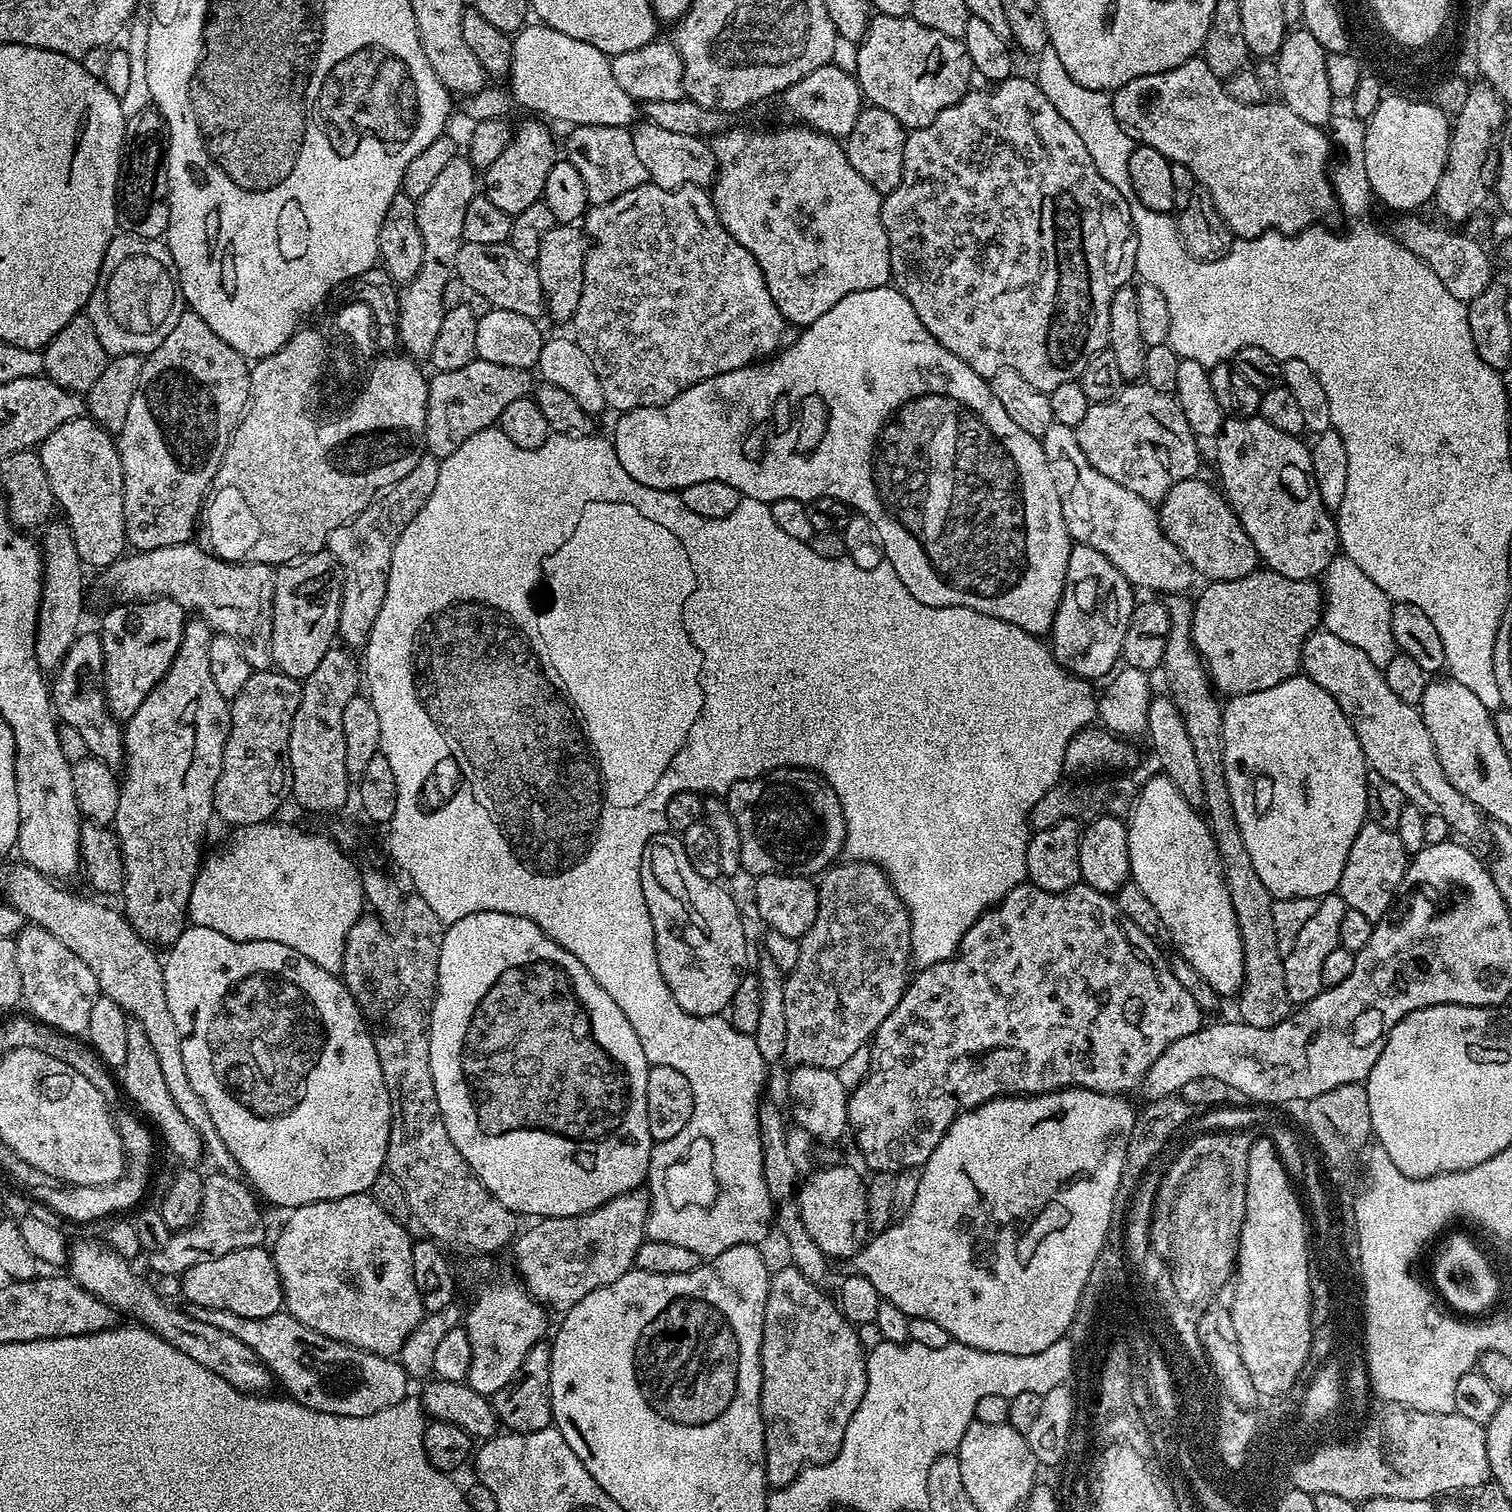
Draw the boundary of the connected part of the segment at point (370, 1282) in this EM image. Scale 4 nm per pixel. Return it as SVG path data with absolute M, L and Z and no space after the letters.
M359 1192L350 1194L346 1198L334 1198L333 1200L323 1200L313 1204L303 1204L300 1208L291 1209L287 1213L288 1221L280 1228L280 1233L276 1236L276 1245L271 1245L272 1260L276 1263L276 1269L282 1282L284 1291L284 1308L302 1326L310 1326L310 1330L318 1330L318 1334L326 1334L326 1338L334 1338L343 1344L349 1344L355 1348L361 1348L367 1352L373 1352L379 1356L395 1357L402 1350L406 1338L410 1338L412 1331L420 1325L426 1313L422 1306L422 1298L418 1298L418 1286L414 1286L414 1266L410 1266L410 1250L412 1249L413 1237L408 1236L404 1229L405 1225L399 1220L390 1218L378 1202L374 1202L371 1194Z

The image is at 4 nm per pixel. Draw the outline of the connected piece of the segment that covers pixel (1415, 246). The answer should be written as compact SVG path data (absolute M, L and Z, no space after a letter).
M1404 214L1396 224L1394 235L1410 254L1418 254L1434 274L1438 274L1442 286L1454 294L1454 298L1462 301L1470 301L1477 298L1489 283L1494 280L1492 274L1492 260L1488 257L1488 252L1472 236L1463 236L1460 230L1447 232L1444 228L1435 228L1432 224L1427 224L1424 220L1419 220L1419 215Z

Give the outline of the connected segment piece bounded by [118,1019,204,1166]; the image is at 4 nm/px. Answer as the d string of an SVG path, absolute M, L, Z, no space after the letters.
M134 1019L128 1021L126 1062L118 1069L118 1084L123 1095L138 1109L139 1115L155 1129L159 1139L161 1136L165 1146L181 1160L179 1162L181 1165L195 1165L197 1163L195 1160L204 1156L204 1143L198 1130L194 1130L194 1126L190 1126L190 1122L186 1122L185 1115L178 1110L178 1105L170 1095L170 1089L166 1087L158 1057L155 1056L146 1038L146 1030L142 1030L140 1023Z

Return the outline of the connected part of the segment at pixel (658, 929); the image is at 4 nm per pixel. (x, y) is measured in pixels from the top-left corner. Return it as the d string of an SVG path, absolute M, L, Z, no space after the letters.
M665 830L646 842L641 858L642 894L646 898L646 910L650 910L650 922L654 926L654 942L658 970L674 994L674 1002L691 1016L718 1016L728 1011L728 1003L738 990L738 982L746 975L748 964L748 936L740 921L740 908L736 900L723 888L723 883L707 880L690 866L686 858L683 839Z

